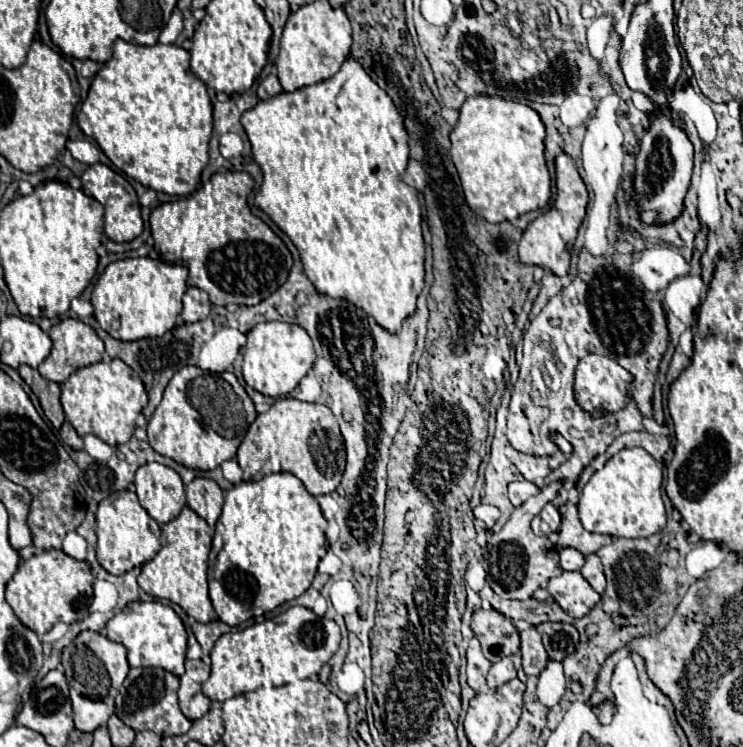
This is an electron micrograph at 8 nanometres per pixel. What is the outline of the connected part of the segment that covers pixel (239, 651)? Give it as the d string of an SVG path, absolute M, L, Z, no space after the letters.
M292 606L272 620L220 636L210 652L212 674L204 682L202 692L212 702L224 702L260 686L282 686L294 680L314 678L334 656L338 644L340 628L334 620L320 618L304 606Z

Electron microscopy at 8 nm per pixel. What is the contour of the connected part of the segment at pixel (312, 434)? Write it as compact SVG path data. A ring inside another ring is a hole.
M280 398L268 412L258 414L250 424L236 460L246 482L262 480L274 472L290 472L302 480L312 496L322 496L332 494L338 488L346 466L346 450L338 422L328 406L308 404L296 398Z

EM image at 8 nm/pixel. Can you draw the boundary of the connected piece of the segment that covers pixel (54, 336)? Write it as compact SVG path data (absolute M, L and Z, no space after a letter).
M66 318L66 320L54 324L50 328L50 340L52 340L52 352L38 366L38 372L42 374L42 378L52 380L56 384L62 384L64 380L68 380L70 374L74 374L76 370L100 362L102 354L104 354L104 342L96 336L96 332L88 324L84 324L82 320L76 320L76 318Z

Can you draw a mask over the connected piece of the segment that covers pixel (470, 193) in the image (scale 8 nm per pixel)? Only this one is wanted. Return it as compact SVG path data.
M472 96L466 98L460 108L460 118L450 132L452 148L450 156L458 170L466 204L484 220L498 224L504 220L514 220L526 212L544 208L552 196L552 178L544 160L544 124L540 116L526 104L512 100L492 98L492 96Z

